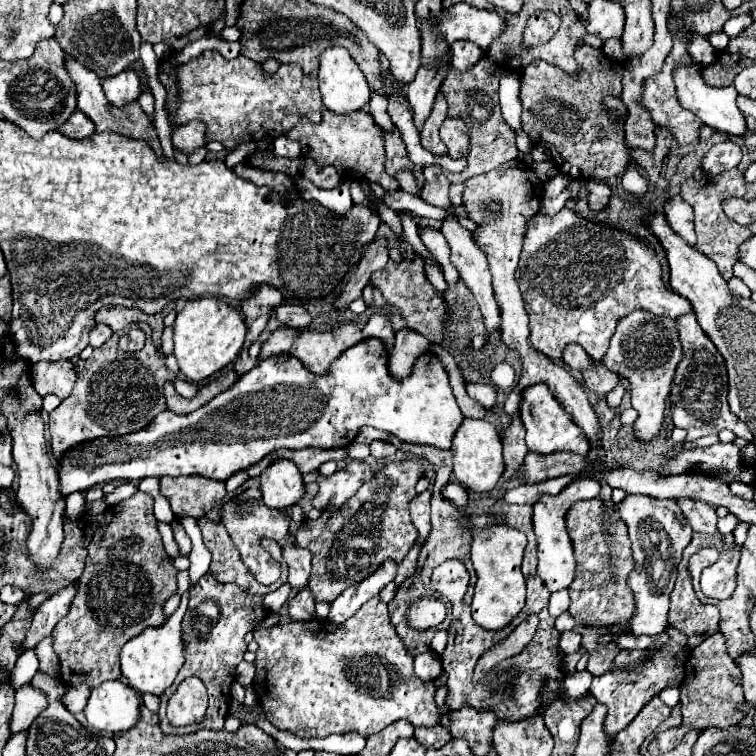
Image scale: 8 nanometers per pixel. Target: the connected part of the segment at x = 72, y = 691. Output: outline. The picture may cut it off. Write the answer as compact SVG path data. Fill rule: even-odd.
M80 685L80 687L70 687L61 697L60 703L70 713L80 713L80 707L86 706L86 699L88 699L88 689Z

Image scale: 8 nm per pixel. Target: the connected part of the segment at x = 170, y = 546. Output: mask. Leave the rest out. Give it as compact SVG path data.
M158 523L158 529L160 529L162 541L164 541L164 551L166 551L170 557L178 557L178 555L180 555L180 547L176 547L176 541L174 541L174 535L172 535L170 525Z

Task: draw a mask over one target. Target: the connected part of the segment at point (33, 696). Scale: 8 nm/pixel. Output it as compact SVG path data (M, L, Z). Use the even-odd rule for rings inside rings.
M30 683L22 685L22 689L16 691L12 733L28 729L46 707L48 707L48 699L42 695L42 691L36 691Z

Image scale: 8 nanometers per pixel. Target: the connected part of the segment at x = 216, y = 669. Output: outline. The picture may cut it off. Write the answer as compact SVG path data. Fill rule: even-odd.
M206 573L200 577L200 581L196 585L192 585L190 589L190 603L188 603L188 611L184 615L182 621L182 641L186 647L186 663L182 665L174 685L160 697L162 705L160 705L160 727L164 733L168 735L188 735L200 729L214 729L220 731L224 727L224 719L228 715L228 707L230 707L230 685L236 679L236 667L238 663L244 659L244 653L248 649L244 637L246 633L254 631L264 617L270 615L270 609L264 609L262 605L264 595L248 595L244 589L232 585L232 583L220 583L216 579L212 579L212 573ZM186 677L198 677L202 679L202 683L208 689L208 711L202 723L194 723L194 725L184 725L184 727L174 727L170 725L168 717L166 717L166 703L168 699L176 693L178 685L186 679Z

